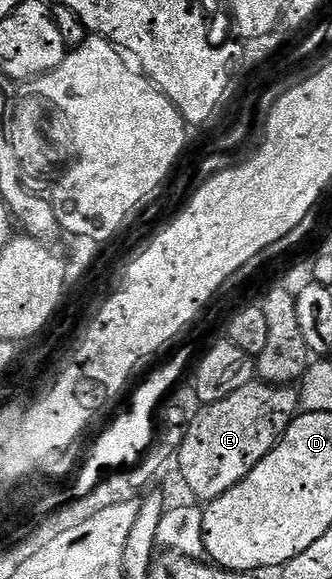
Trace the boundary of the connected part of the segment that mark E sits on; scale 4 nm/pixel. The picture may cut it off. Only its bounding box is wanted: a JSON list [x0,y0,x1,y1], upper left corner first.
[176,379,300,503]

